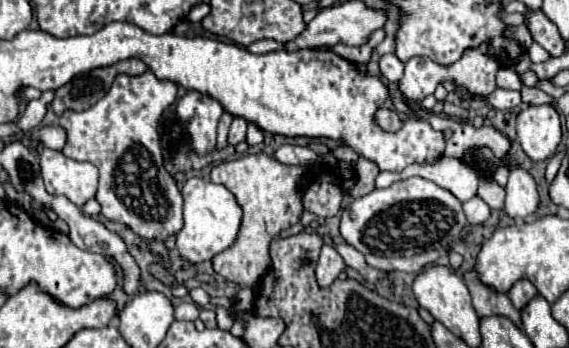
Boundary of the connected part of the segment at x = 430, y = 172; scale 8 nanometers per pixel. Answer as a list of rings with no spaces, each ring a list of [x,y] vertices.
[[[440,157],[434,165],[410,165],[400,173],[400,179],[420,175],[448,189],[463,203],[477,194],[479,178],[474,169],[454,157]]]

